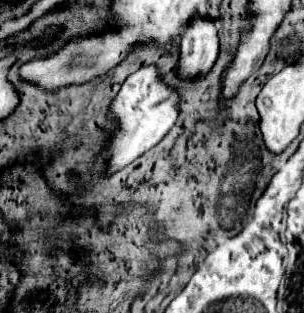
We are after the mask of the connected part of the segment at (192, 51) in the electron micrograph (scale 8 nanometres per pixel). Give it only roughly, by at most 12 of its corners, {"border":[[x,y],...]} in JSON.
{"border":[[211,16],[191,18],[181,34],[181,76],[205,74],[217,60]]}

